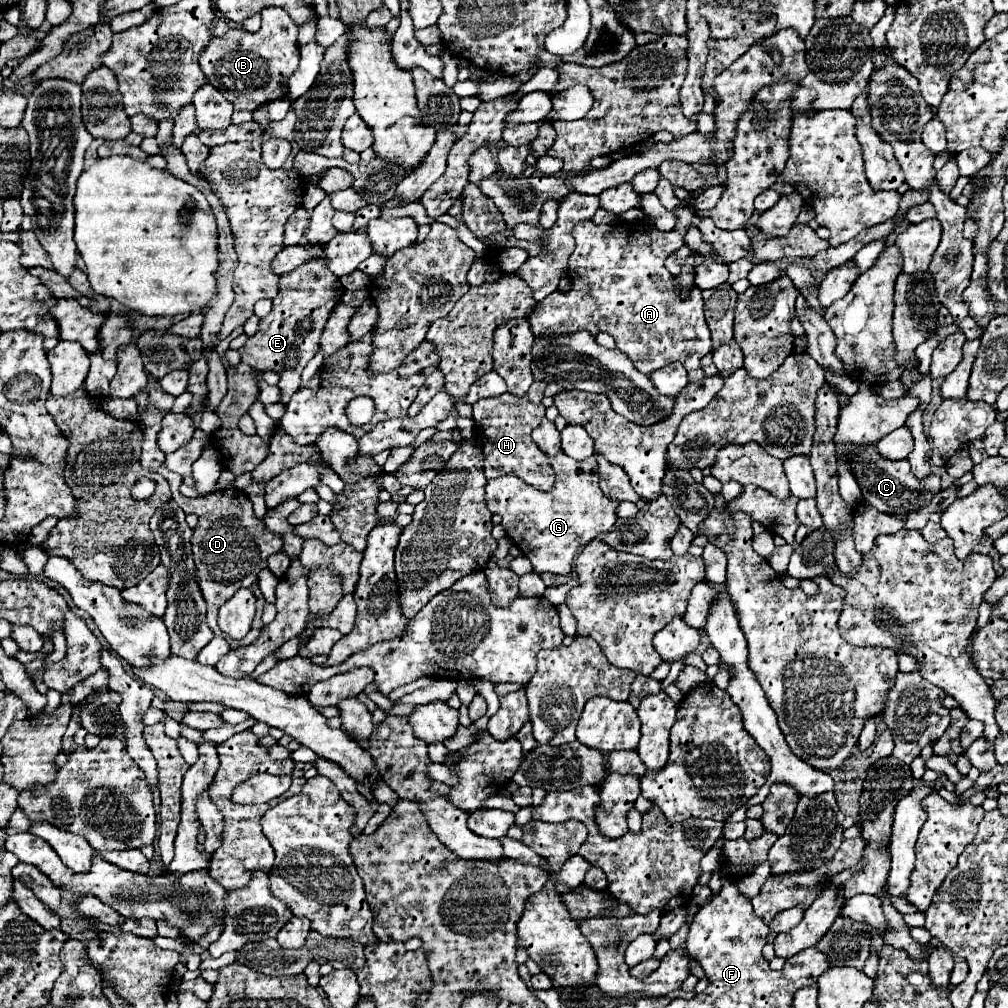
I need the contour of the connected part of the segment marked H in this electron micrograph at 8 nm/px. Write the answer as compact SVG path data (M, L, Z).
M536 381L524 397L512 397L510 393L504 393L500 397L480 399L474 405L474 423L476 423L474 431L476 431L476 441L482 445L486 479L514 473L520 479L524 479L528 485L540 491L552 489L554 485L552 465L530 437L532 429L540 425L546 411L546 407L542 405L544 389L546 389L546 383Z

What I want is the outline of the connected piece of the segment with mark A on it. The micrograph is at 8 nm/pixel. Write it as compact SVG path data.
M684 207L676 217L678 225L668 233L644 223L576 223L572 231L576 249L568 263L572 289L568 293L554 291L544 301L536 303L530 315L534 335L572 333L580 329L596 335L606 331L642 373L650 375L672 361L680 361L688 371L690 383L702 381L704 371L700 359L712 351L708 325L704 321L702 291L694 287L686 301L680 299L672 275L664 267L666 257L684 245L684 235L694 217L694 209Z

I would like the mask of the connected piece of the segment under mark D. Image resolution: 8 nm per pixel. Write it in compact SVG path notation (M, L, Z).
M146 391L136 393L134 399L138 403L140 429L142 429L142 435L144 435L142 459L140 459L142 467L166 477L168 483L170 483L170 489L172 489L172 499L184 509L184 513L194 513L198 517L198 525L194 527L194 533L192 533L192 539L190 539L192 553L194 553L194 565L196 565L196 581L198 581L200 593L202 593L206 607L208 607L208 625L212 627L212 631L216 635L222 635L222 631L218 629L218 623L216 623L218 609L240 587L250 589L258 599L258 607L260 609L264 607L266 601L264 601L262 593L258 591L258 573L266 567L266 559L270 555L282 551L282 539L262 525L262 521L252 513L250 499L240 489L234 489L234 487L220 489L216 493L210 493L206 497L196 497L196 499L184 497L178 491L178 487L182 485L182 477L164 467L166 455L156 445L156 435L160 431L160 423L162 423L164 413L160 409L148 405L148 393Z

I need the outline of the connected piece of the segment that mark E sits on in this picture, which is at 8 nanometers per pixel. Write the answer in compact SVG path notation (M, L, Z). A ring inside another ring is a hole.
M312 259L298 269L284 273L278 283L278 295L272 299L272 311L260 319L256 335L248 337L246 345L240 349L244 363L258 371L276 371L280 375L280 393L282 405L288 405L292 393L300 387L300 375L306 363L320 349L320 335L326 327L326 321L332 309L338 305L344 287L338 277L326 269L324 259Z

